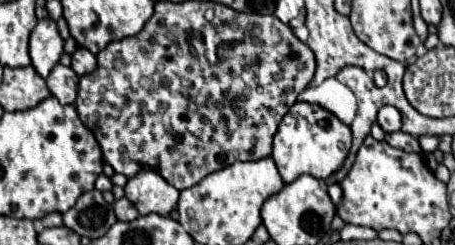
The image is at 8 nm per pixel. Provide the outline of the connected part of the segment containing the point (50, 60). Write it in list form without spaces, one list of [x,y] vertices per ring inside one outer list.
[[[44,18],[30,34],[30,58],[36,72],[46,78],[64,52],[64,40],[52,18]]]

